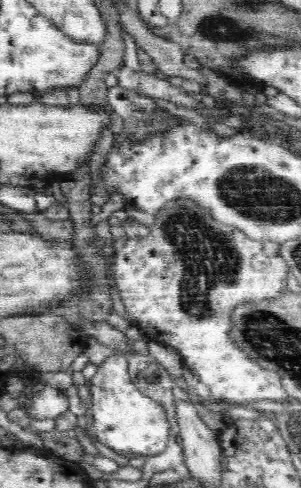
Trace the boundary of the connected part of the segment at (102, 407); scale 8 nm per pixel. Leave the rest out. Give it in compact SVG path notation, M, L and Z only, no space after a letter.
M114 355L97 366L95 375L88 382L92 396L92 426L82 423L86 437L129 457L155 456L167 448L171 425L164 407L151 400L146 393L135 388L130 380L125 355Z

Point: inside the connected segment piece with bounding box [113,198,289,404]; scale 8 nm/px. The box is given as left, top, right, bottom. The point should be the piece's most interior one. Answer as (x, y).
(182, 282)

